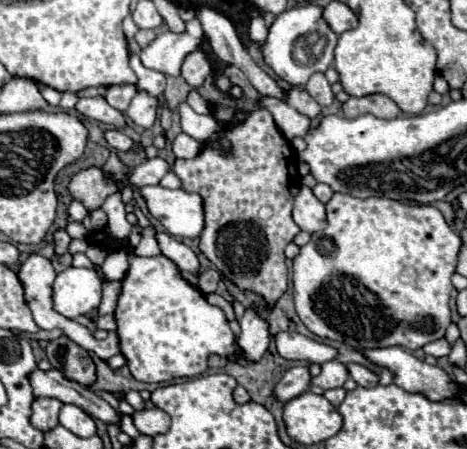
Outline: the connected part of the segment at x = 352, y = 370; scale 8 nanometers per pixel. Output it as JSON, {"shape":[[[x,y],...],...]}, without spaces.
{"shape":[[[350,363],[350,365],[348,365],[348,373],[350,373],[350,377],[352,377],[358,385],[362,385],[362,387],[374,387],[374,385],[378,385],[378,375],[372,373],[370,369],[362,367],[362,365]]]}

